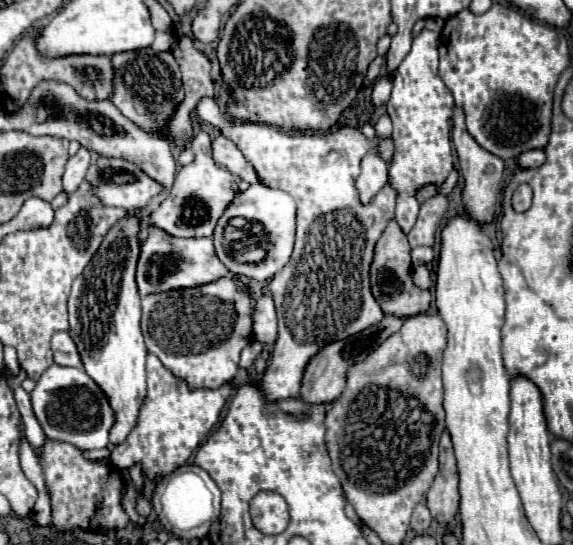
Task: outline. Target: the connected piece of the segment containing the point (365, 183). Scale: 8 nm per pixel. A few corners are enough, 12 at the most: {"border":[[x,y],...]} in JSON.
{"border":[[371,149],[357,179],[363,203],[387,183],[387,163]]}

